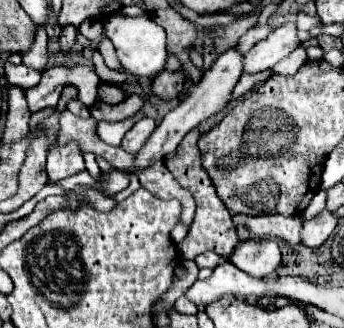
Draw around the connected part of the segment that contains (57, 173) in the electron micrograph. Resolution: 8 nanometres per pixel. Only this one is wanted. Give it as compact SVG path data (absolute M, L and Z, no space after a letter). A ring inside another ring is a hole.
M67 142L63 146L55 146L49 150L47 178L51 182L63 180L81 170L85 170L85 162L83 162L83 154L75 142Z

